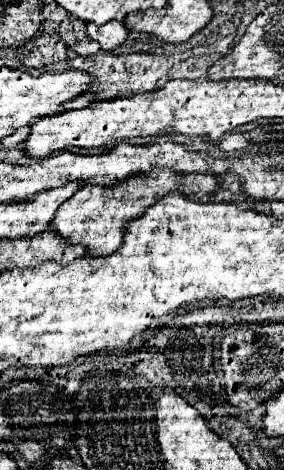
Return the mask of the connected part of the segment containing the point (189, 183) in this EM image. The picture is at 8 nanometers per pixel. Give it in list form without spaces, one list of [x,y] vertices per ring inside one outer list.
[[[151,169],[147,173],[139,173],[131,181],[117,185],[115,189],[79,189],[71,199],[67,199],[55,213],[49,223],[67,245],[85,245],[85,257],[109,257],[123,245],[125,229],[131,221],[145,213],[147,207],[155,205],[161,197],[171,191],[187,193],[187,197],[199,201],[205,193],[213,191],[219,185],[219,179],[213,175],[197,175],[197,173],[177,173],[173,169]]]

